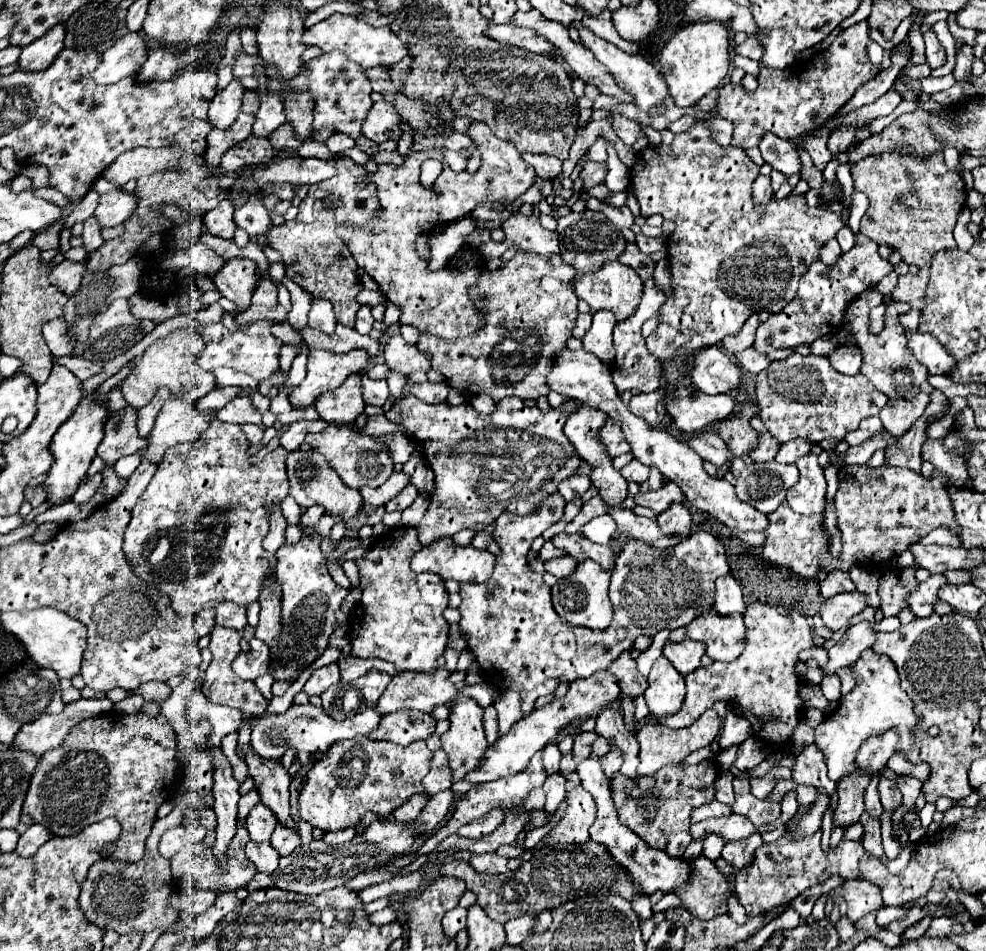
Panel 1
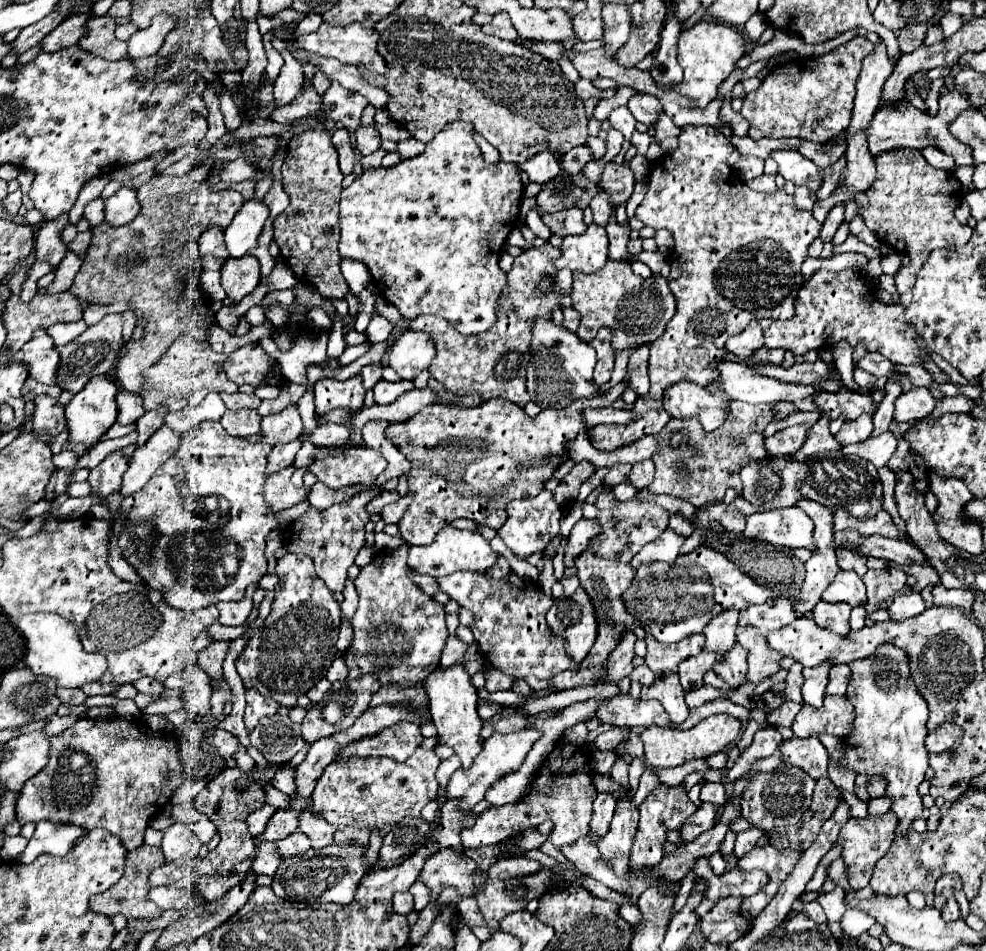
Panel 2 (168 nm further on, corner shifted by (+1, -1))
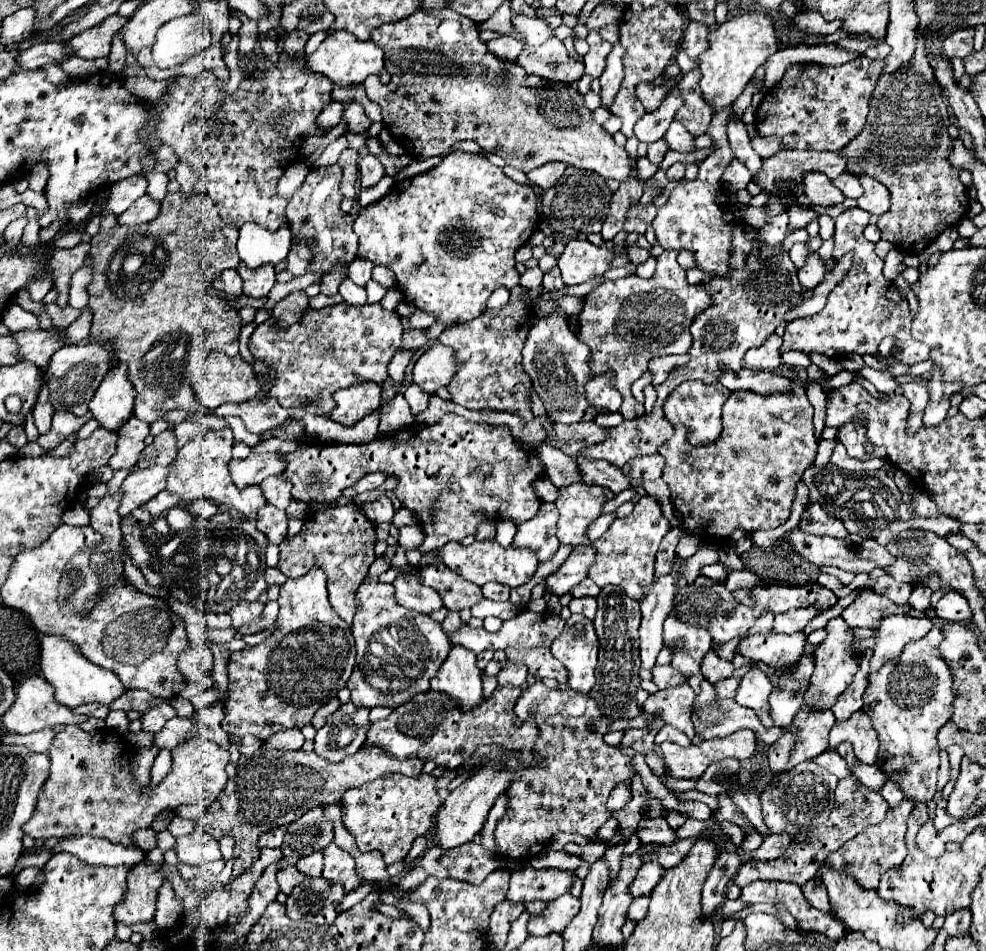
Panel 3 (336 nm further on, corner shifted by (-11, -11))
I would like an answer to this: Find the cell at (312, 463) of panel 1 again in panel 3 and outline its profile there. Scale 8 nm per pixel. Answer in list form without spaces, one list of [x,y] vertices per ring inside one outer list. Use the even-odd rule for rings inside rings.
[[[267,504],[257,514],[257,528],[267,536],[271,544],[277,544],[277,542],[283,542],[287,534],[287,520],[289,516],[285,510],[277,510],[275,506]]]

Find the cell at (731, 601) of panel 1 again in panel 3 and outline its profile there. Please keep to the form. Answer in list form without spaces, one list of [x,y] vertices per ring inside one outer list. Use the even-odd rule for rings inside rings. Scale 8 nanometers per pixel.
[[[711,648],[705,658],[703,658],[703,664],[701,664],[701,672],[705,676],[705,680],[709,680],[711,684],[713,682],[719,682],[719,680],[725,680],[733,674],[733,662],[727,662],[723,660],[715,648]]]

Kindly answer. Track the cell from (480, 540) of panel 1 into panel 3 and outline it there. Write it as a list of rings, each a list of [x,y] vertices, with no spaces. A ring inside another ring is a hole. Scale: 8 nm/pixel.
[[[487,582],[483,586],[483,596],[489,600],[509,600],[509,594],[511,594],[511,588],[499,582]]]

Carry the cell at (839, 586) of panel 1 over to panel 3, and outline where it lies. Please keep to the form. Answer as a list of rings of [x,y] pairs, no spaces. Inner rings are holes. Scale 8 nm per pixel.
[[[863,590],[853,604],[849,604],[843,610],[843,618],[849,626],[865,626],[865,628],[875,628],[879,622],[891,614],[907,614],[909,604],[895,606],[891,600],[883,598],[881,594],[875,594],[873,590]]]

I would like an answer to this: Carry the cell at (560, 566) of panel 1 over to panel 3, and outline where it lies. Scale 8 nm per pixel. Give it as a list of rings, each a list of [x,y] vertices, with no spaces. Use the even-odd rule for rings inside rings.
[[[573,598],[569,602],[569,610],[571,612],[579,612],[579,614],[583,614],[583,616],[593,620],[595,618],[595,610],[597,610],[597,602],[595,602],[595,598]]]

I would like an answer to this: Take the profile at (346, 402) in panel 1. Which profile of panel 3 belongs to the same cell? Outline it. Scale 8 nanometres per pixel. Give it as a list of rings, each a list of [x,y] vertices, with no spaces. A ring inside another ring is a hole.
[[[363,382],[351,388],[337,390],[333,394],[335,398],[335,410],[331,410],[331,420],[353,426],[363,416],[375,412],[381,404],[381,386],[375,386],[375,382]]]

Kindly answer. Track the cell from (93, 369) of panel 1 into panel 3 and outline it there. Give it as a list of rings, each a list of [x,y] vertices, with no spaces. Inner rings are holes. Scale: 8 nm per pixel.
[[[43,328],[17,332],[15,340],[19,344],[19,358],[33,362],[43,372],[47,372],[47,364],[51,362],[51,356],[65,344],[59,334]]]

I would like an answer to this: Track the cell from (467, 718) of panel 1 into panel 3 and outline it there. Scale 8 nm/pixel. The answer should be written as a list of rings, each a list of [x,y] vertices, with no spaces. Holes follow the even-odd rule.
[[[453,646],[447,662],[443,662],[435,678],[431,678],[431,690],[451,696],[463,712],[479,706],[479,702],[483,702],[483,694],[481,672],[475,666],[475,654],[463,646]]]

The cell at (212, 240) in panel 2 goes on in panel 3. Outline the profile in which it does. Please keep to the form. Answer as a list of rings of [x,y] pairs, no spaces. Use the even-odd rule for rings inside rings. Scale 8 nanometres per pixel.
[[[235,268],[223,270],[223,272],[215,278],[213,288],[215,288],[215,290],[223,290],[223,292],[227,292],[227,294],[231,294],[231,296],[241,296],[241,294],[243,294],[243,292],[241,292],[241,278],[239,278],[239,272],[237,272]]]

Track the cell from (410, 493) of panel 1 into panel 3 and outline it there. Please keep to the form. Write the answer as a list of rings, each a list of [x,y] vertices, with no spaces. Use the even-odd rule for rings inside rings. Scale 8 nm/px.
[[[381,496],[381,498],[375,500],[375,502],[367,502],[367,504],[363,504],[361,508],[363,508],[365,516],[367,516],[375,526],[379,526],[379,524],[383,524],[383,522],[391,522],[391,518],[393,518],[393,514],[395,514],[393,502],[391,502],[387,496]]]

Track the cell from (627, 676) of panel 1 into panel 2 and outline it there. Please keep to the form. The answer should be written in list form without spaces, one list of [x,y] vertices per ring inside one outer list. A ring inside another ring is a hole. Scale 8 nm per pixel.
[[[635,656],[633,666],[635,666],[635,670],[631,672],[631,680],[637,680],[637,682],[641,682],[641,684],[645,684],[645,686],[649,686],[649,684],[655,680],[655,674],[649,670],[649,666],[645,664],[643,658]]]

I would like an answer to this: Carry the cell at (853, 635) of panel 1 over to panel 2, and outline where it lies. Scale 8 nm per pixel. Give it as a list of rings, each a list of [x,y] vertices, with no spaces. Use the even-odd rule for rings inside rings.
[[[821,664],[819,668],[805,668],[803,670],[803,676],[805,676],[805,684],[801,688],[803,704],[807,704],[811,708],[821,708],[823,706],[825,686],[829,682],[827,680],[829,668],[831,668],[831,664]]]

